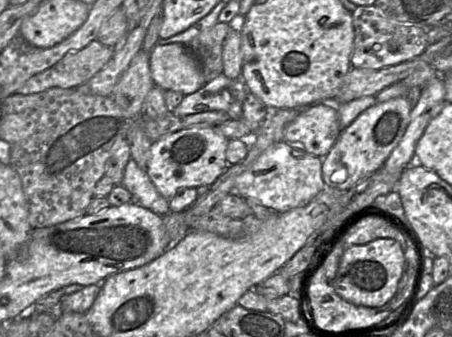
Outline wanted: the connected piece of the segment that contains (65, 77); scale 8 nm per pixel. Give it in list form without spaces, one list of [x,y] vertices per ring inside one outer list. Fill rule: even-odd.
[[[94,40],[85,48],[65,55],[51,68],[32,76],[17,93],[28,95],[50,88],[77,88],[101,71],[112,55],[112,48]]]

